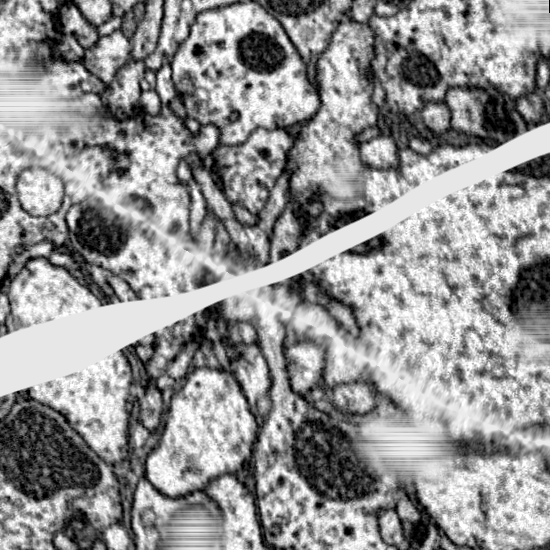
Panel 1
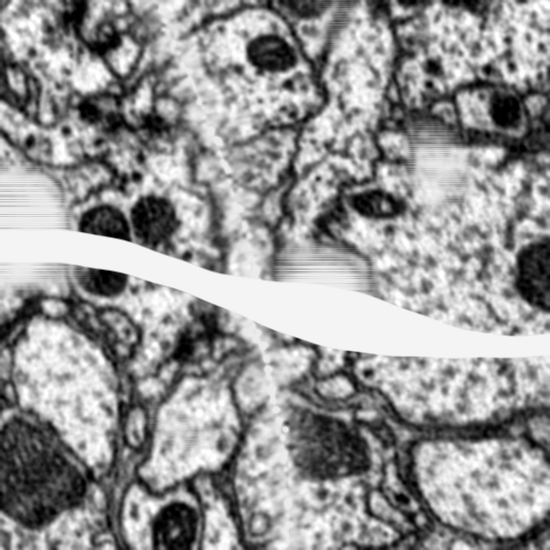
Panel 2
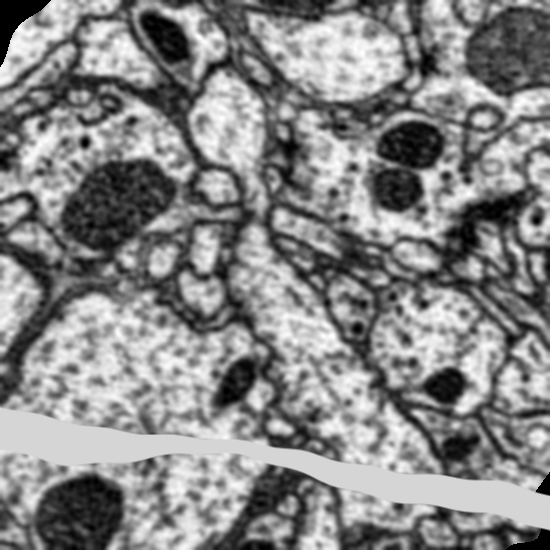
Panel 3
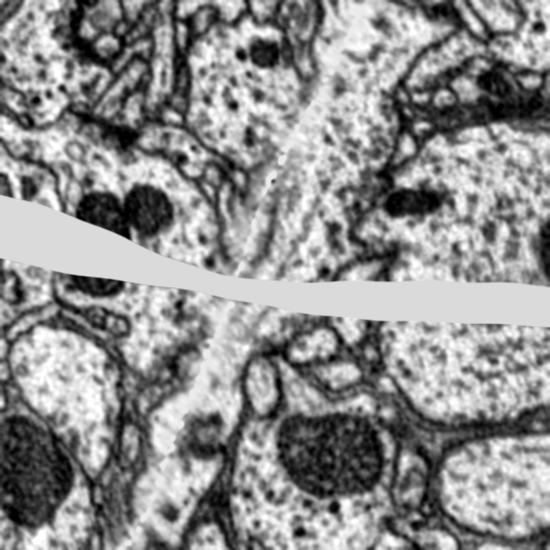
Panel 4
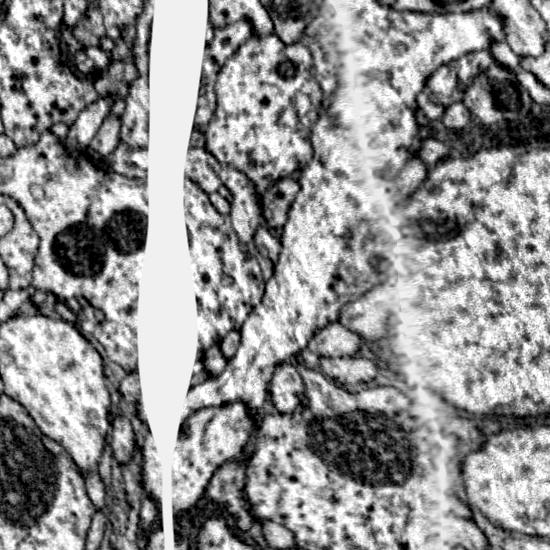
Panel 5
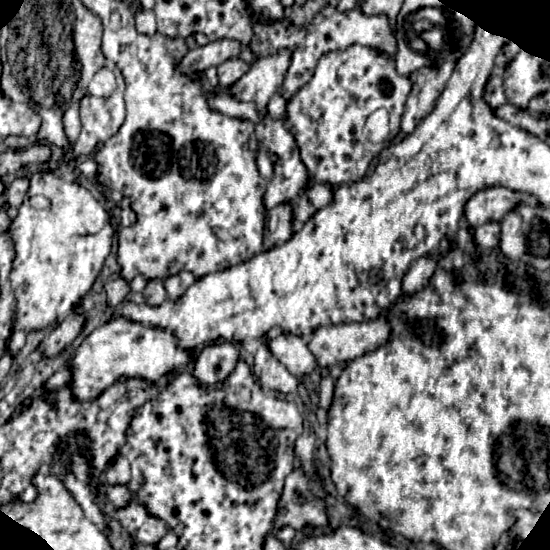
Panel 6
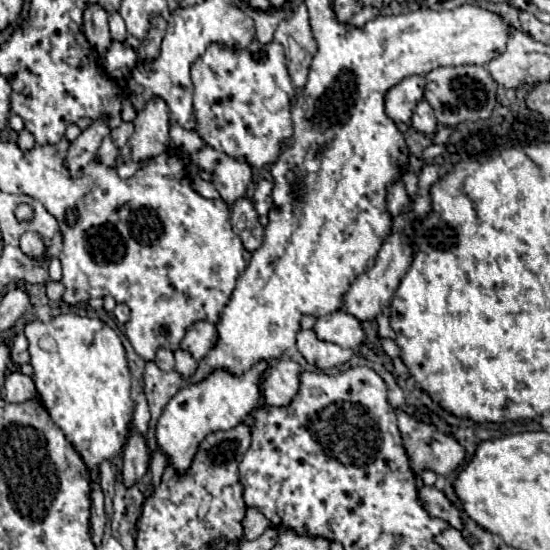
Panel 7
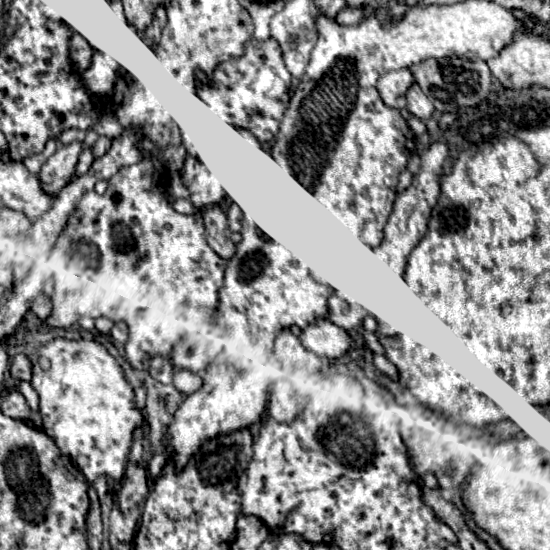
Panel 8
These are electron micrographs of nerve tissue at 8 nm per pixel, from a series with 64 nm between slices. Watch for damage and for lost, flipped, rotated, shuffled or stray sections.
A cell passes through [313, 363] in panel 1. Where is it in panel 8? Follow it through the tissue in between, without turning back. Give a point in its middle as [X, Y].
[325, 339]

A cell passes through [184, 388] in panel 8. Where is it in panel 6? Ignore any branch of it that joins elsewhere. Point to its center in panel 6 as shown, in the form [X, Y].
[154, 294]

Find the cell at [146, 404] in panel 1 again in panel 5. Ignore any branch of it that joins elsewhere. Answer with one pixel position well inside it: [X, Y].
[123, 444]

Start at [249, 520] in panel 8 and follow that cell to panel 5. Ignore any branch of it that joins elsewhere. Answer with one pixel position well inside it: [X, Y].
[279, 536]

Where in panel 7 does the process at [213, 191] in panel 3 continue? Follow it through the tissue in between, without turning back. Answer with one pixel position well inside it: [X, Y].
[281, 383]

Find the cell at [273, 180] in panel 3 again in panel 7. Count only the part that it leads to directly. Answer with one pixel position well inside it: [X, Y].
[199, 341]

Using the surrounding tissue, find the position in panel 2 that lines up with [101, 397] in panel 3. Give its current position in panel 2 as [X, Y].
[488, 314]

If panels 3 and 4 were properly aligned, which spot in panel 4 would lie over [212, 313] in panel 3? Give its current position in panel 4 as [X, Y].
[359, 271]

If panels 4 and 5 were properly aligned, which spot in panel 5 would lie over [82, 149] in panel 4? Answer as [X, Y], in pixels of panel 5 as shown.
[59, 175]

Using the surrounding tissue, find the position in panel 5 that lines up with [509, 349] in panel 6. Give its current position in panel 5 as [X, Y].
[533, 196]

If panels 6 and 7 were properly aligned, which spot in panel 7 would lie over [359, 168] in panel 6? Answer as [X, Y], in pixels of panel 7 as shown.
[284, 139]

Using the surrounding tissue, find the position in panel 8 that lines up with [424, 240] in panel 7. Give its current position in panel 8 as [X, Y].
[431, 221]

